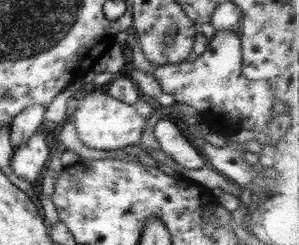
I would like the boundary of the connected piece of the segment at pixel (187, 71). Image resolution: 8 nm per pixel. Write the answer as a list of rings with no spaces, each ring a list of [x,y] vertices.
[[[224,29],[211,36],[203,53],[197,55],[195,61],[155,66],[152,77],[161,91],[171,95],[175,103],[185,104],[197,111],[201,115],[200,121],[215,135],[221,134],[229,139],[242,130],[265,133],[268,121],[274,121],[279,126],[277,103],[265,81],[242,77],[241,65],[238,32]]]

